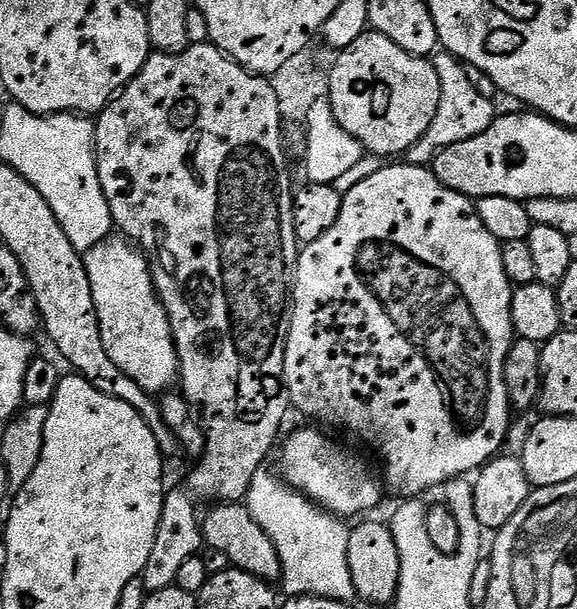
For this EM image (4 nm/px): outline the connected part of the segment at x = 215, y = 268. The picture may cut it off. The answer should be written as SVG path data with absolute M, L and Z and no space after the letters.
M192 44L180 54L149 54L138 76L134 76L134 80L128 82L107 108L100 111L94 123L98 179L101 180L102 192L110 206L110 216L115 222L115 229L135 243L147 257L148 270L156 285L156 295L166 308L170 320L172 339L180 361L178 378L182 386L184 382L183 397L188 399L189 407L195 411L200 425L204 427L204 453L199 455L197 462L200 463L193 468L192 475L189 478L187 475L186 489L170 490L164 496L158 536L154 536L154 548L150 548L150 560L146 560L142 575L144 587L155 592L176 585L182 564L197 557L205 545L202 518L199 513L196 515L196 502L187 494L187 486L196 498L213 498L211 501L216 504L243 503L250 492L254 476L267 463L264 461L267 460L276 437L277 442L281 437L280 429L284 426L284 417L290 414L288 389L284 386L284 353L290 321L290 295L292 284L296 281L296 260L300 256L301 247L294 232L294 185L292 186L292 170L288 167L290 154L286 149L286 142L284 146L283 126L286 126L286 121L279 112L277 93L267 77L245 70L216 46Z

